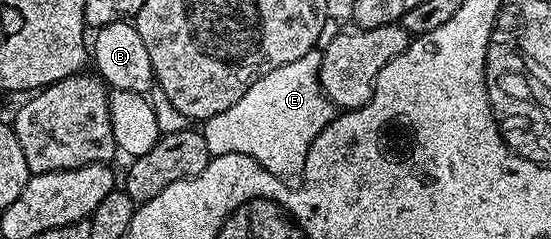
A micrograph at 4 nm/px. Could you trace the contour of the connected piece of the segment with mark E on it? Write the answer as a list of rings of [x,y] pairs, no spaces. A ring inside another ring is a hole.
[[[312,51],[301,55],[301,59],[293,59],[293,63],[279,65],[277,71],[257,79],[229,111],[221,111],[221,115],[202,122],[201,132],[212,157],[230,153],[249,155],[275,177],[298,178],[313,139],[337,115],[337,106],[325,96],[319,82],[322,58],[322,52]]]

